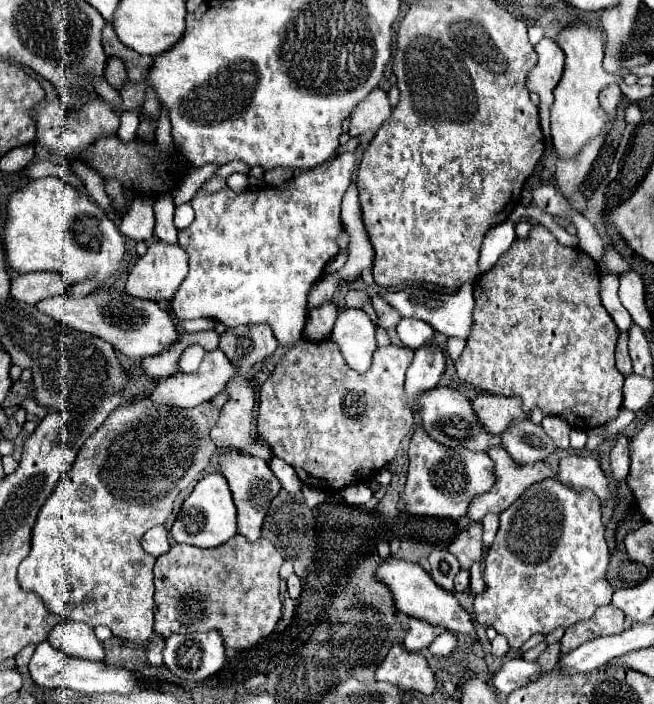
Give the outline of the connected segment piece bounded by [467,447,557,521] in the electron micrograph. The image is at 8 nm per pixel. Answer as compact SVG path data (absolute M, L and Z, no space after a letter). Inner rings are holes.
M491 447L487 455L495 461L495 475L497 481L491 491L475 497L469 507L469 519L481 521L487 513L501 513L505 511L529 485L539 483L547 477L555 477L557 473L547 467L543 461L533 465L519 465L511 461L511 455L503 447Z

